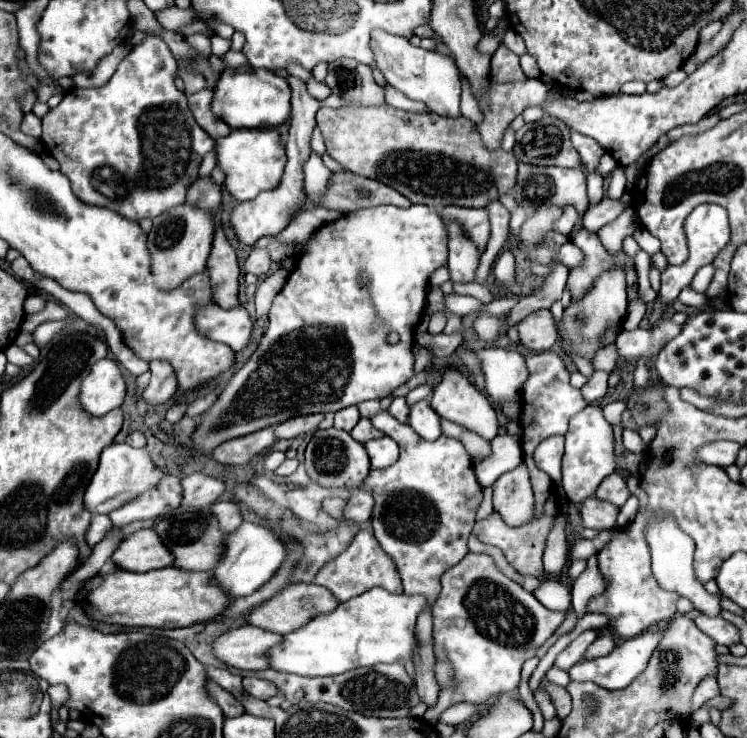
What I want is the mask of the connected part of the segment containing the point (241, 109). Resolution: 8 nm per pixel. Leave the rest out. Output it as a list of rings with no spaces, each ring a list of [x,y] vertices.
[[[246,64],[240,68],[226,68],[214,86],[212,112],[230,128],[274,128],[290,118],[290,86],[278,74],[270,74],[270,70],[254,70]]]

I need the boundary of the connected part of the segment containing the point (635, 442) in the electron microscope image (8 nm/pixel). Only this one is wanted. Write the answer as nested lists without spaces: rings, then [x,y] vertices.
[[[624,428],[622,430],[622,444],[630,452],[644,452],[646,450],[646,444],[642,442],[640,434],[634,432],[634,430],[630,430],[630,428]]]

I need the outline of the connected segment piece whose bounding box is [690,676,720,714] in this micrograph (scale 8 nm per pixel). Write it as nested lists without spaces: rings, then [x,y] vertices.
[[[706,677],[695,689],[690,702],[690,714],[694,714],[704,703],[720,694],[716,677]]]

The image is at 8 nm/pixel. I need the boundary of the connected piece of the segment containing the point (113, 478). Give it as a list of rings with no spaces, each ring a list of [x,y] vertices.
[[[126,442],[110,444],[102,452],[100,466],[84,492],[84,506],[92,514],[108,514],[110,510],[116,510],[118,506],[126,504],[130,498],[154,488],[160,478],[162,478],[162,472],[152,464],[152,460],[144,448],[138,450],[138,448],[128,446]]]

